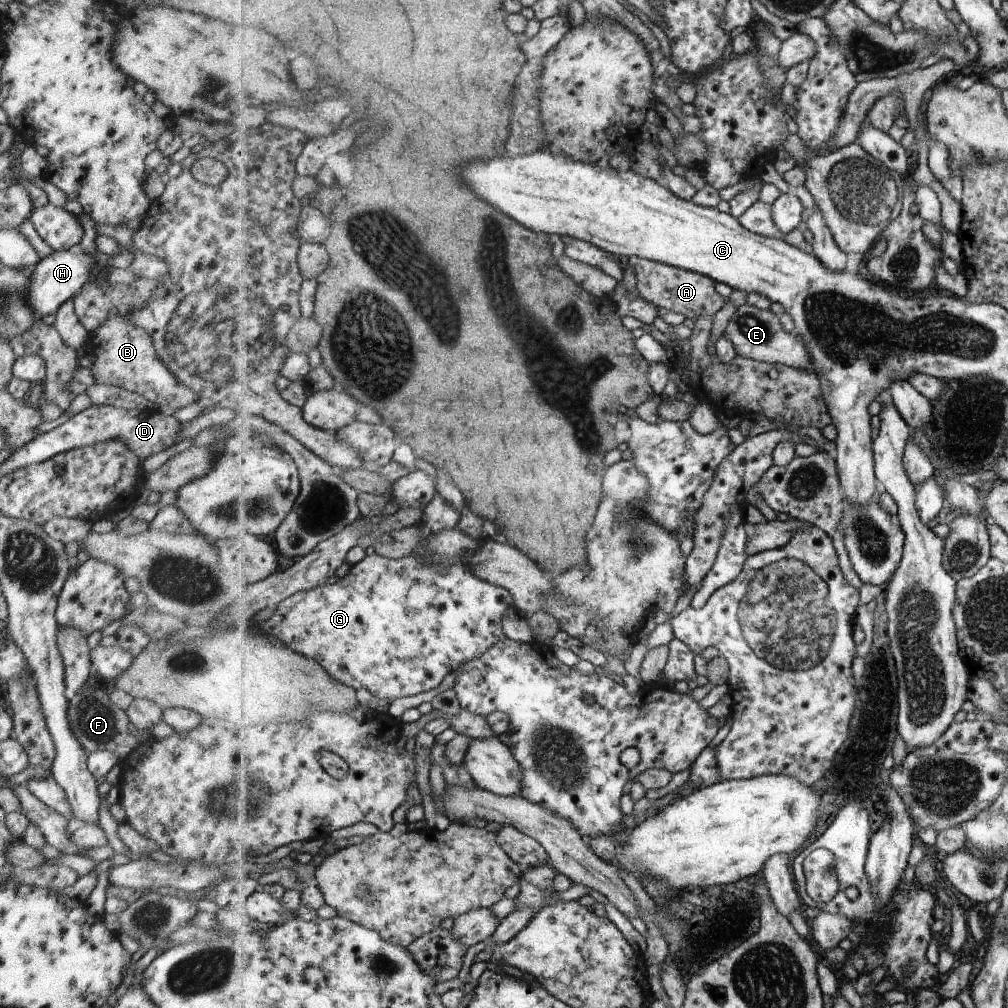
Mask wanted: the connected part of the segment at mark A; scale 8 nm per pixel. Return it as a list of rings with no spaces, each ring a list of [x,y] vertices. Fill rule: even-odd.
[[[641,259],[634,266],[638,292],[645,301],[657,308],[664,308],[682,314],[685,319],[695,320],[705,316],[714,316],[725,306],[727,300],[717,292],[717,282],[701,273],[679,269],[675,266]]]

